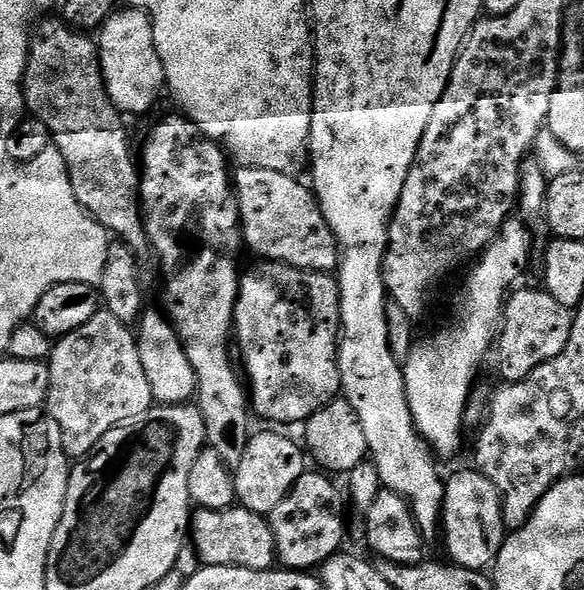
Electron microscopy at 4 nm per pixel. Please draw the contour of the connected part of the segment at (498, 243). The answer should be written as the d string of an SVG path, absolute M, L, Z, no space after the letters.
M521 218L506 220L501 233L485 247L484 252L468 269L470 272L465 280L465 305L462 306L461 313L438 332L433 332L422 340L420 337L414 343L409 357L403 361L411 418L418 434L438 457L453 456L461 448L461 424L466 423L465 410L471 403L469 387L472 386L485 355L488 352L490 355L494 347L506 299L529 264L529 255L533 252L533 236L524 223L528 224Z

